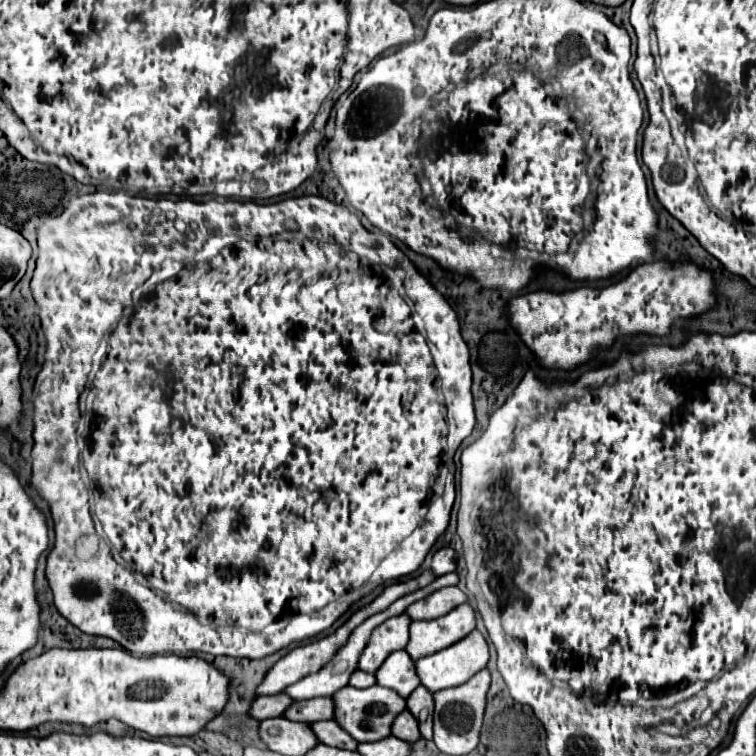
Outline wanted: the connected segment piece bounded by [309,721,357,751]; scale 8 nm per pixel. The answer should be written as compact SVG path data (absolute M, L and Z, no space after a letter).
M315 721L309 727L319 739L319 743L323 745L337 747L337 749L349 749L349 751L355 751L357 747L357 741L353 741L351 735L345 735L345 731L341 731L341 727L337 727L337 723L333 721Z

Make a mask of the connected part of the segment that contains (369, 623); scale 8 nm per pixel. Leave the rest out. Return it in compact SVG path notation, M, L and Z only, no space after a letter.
M447 573L447 575L443 575L443 577L437 577L433 583L429 583L427 587L423 587L423 589L417 589L417 591L413 591L413 593L409 593L409 595L403 595L403 597L399 597L395 603L391 603L385 611L381 611L381 613L375 613L375 615L371 615L369 619L365 619L351 635L349 635L349 639L347 639L347 643L343 645L343 647L339 647L337 649L337 653L331 657L331 661L329 663L325 663L317 673L313 673L313 675L307 675L307 677L303 677L301 681L297 681L297 683L293 683L293 685L289 685L289 687L285 687L285 695L289 695L291 699L313 699L313 697L331 697L333 695L333 691L337 691L337 689L341 689L341 687L345 687L347 683L349 683L349 675L357 669L357 655L359 655L359 651L361 651L361 647L365 647L365 643L367 643L367 639L369 639L369 635L371 635L371 631L373 631L373 627L377 627L379 623L383 623L385 619L389 619L389 617L393 617L393 615L401 615L403 611L405 611L405 607L409 605L409 603L413 603L413 601L417 601L417 599L423 599L423 597L427 597L429 593L433 593L433 591L437 591L437 589L441 589L441 587L449 587L449 585L457 585L457 573Z

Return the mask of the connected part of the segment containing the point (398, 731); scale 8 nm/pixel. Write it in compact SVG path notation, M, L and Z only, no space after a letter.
M407 709L401 711L391 725L391 735L395 735L397 739L403 739L403 741L409 741L409 743L417 741L421 737L419 729L417 729L417 719L413 719L413 715Z

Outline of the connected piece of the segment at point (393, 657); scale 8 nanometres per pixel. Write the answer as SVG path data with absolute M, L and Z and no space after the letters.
M393 651L377 669L375 677L377 677L377 685L391 689L405 699L419 685L417 673L413 671L413 661L405 651Z

